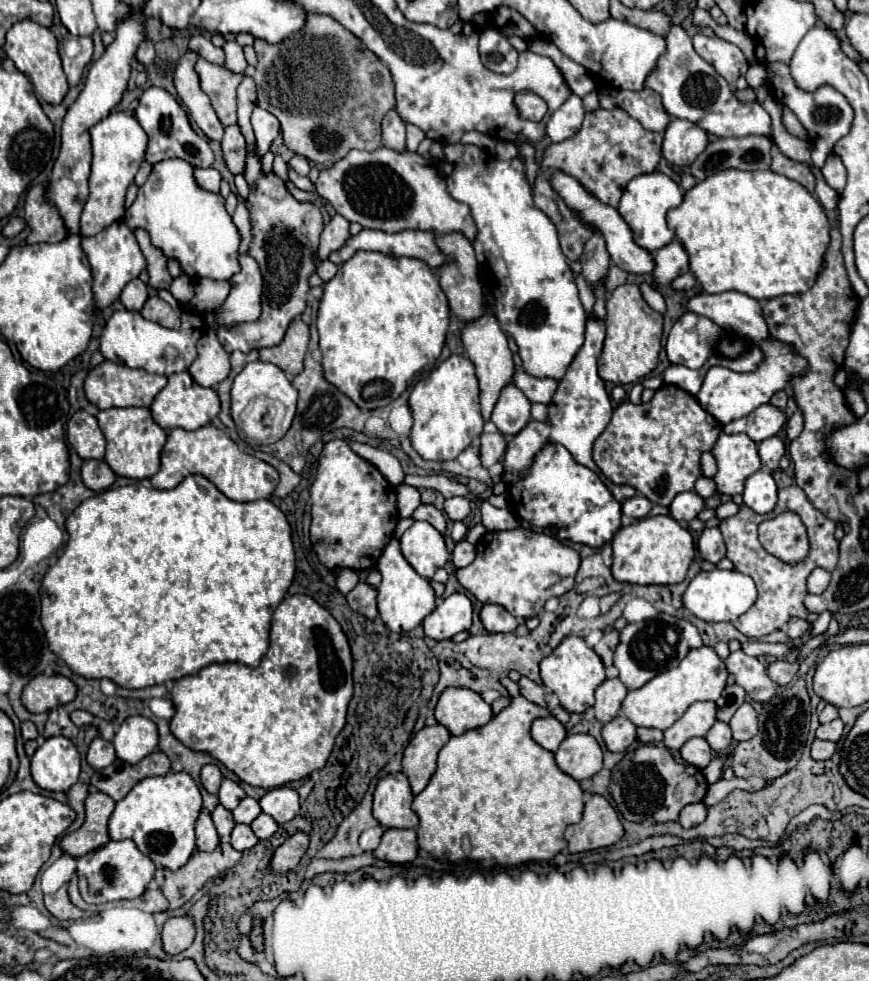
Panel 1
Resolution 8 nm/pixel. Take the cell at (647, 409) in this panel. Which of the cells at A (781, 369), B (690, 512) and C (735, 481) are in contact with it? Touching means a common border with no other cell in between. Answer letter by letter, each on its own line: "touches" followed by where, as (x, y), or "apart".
A: touches (708, 412)
B: touches (678, 494)
C: touches (716, 440)

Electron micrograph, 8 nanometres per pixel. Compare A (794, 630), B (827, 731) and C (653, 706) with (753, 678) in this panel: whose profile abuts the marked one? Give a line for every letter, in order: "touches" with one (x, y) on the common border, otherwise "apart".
A: apart
B: apart
C: touches (726, 667)

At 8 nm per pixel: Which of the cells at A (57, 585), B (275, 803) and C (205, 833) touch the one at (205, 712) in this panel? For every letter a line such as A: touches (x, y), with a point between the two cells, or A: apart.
A: touches (235, 661)
B: touches (276, 786)
C: apart

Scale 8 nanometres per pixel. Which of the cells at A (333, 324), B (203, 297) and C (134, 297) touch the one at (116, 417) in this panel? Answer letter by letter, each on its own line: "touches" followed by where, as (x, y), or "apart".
A: apart
B: apart
C: apart

